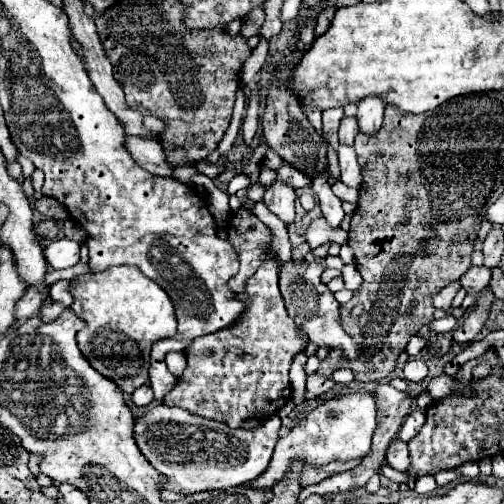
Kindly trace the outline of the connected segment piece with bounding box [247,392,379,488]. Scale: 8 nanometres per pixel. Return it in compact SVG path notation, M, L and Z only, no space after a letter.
M351 392L325 400L313 412L309 412L285 438L279 438L269 468L247 486L271 488L289 470L291 460L303 460L305 466L321 466L333 460L347 462L363 458L371 450L371 440L377 426L377 398L373 392Z

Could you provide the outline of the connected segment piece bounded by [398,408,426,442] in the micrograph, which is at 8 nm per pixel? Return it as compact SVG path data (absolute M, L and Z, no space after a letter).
M421 408L414 409L403 423L398 437L405 442L409 442L420 431L425 419L425 410Z

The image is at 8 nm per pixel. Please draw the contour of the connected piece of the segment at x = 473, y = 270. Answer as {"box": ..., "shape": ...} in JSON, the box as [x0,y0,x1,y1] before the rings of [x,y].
{"box":[461,266,491,294],"shape":[[[471,266],[463,276],[461,276],[461,286],[467,294],[477,294],[485,286],[489,286],[491,280],[491,270],[485,266]]]}

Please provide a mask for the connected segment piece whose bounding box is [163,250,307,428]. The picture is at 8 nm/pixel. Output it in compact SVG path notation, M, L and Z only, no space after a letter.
M269 250L267 260L245 280L247 300L243 302L243 314L231 326L199 336L185 348L187 368L175 388L163 398L163 404L241 428L245 420L255 416L269 418L289 402L289 368L307 342L285 310L277 274L279 262L273 250Z

